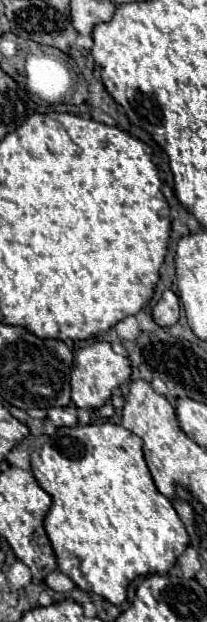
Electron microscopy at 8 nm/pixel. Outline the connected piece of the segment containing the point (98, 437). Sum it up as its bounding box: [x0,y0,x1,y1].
[31,422,189,606]

